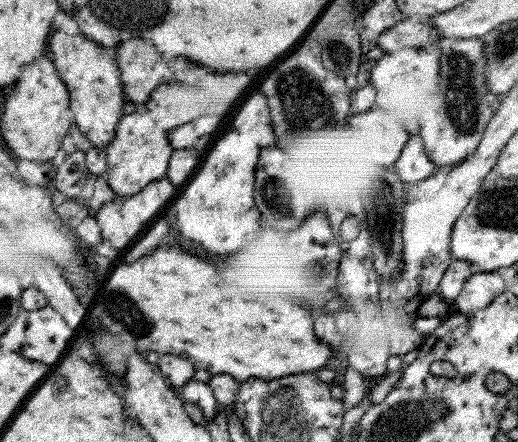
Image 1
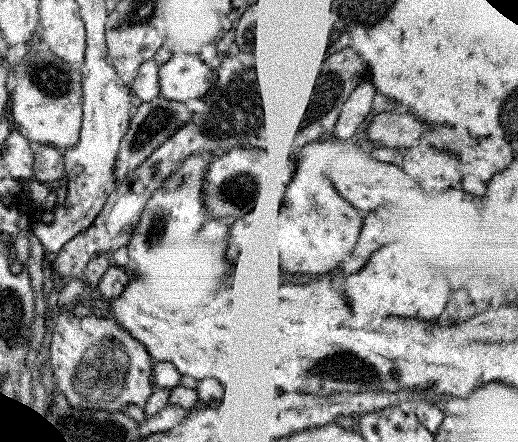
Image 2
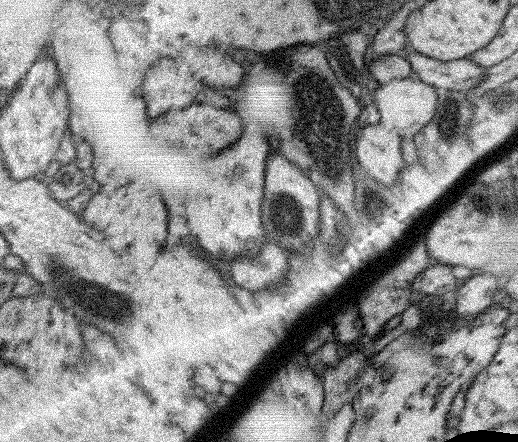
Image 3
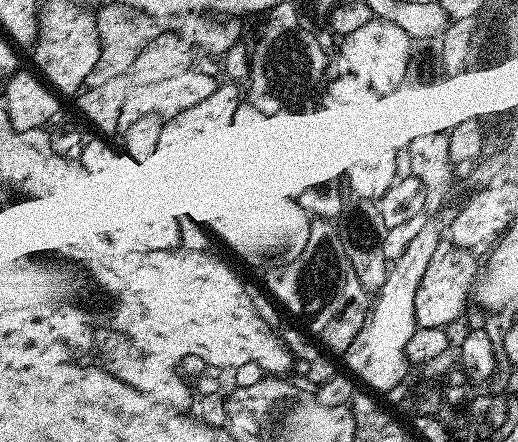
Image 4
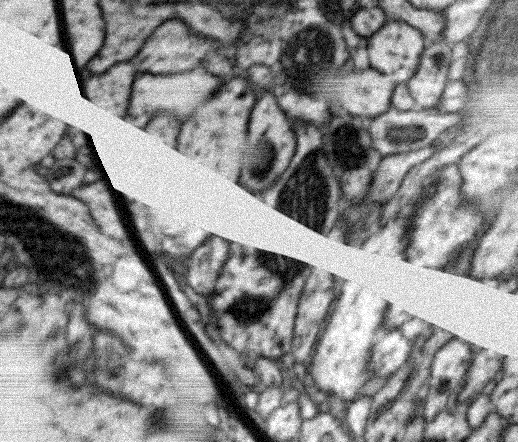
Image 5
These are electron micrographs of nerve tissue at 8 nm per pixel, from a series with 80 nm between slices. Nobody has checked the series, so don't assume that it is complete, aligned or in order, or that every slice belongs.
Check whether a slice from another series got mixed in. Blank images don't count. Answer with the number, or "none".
none

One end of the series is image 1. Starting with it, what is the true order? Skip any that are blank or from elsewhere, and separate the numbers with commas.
1, 2, 3, 4, 5

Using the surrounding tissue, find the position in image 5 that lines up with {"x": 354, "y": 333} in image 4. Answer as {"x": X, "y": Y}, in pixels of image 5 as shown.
{"x": 335, "y": 309}

